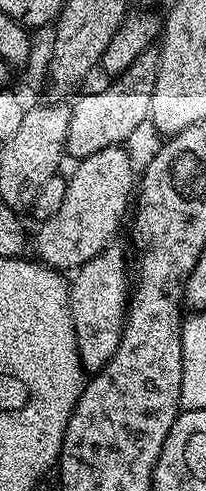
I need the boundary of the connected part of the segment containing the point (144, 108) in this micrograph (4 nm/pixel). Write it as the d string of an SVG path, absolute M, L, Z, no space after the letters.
M151 49L140 53L130 68L110 81L103 91L94 91L91 95L79 94L70 110L66 155L79 161L102 149L125 144L125 139L132 138L141 129L142 122L145 124L150 118L152 89L156 89L157 76L158 51Z

